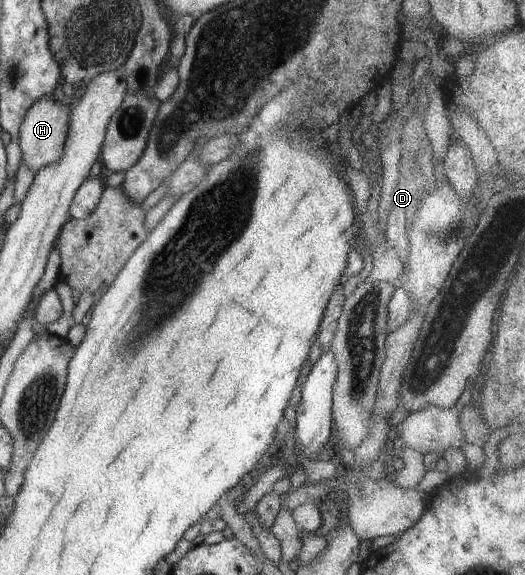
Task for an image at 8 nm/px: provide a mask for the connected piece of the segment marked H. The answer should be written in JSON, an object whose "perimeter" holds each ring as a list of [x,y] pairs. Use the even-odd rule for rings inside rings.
{"perimeter":[[[48,95],[35,100],[25,112],[19,126],[19,147],[21,160],[30,169],[36,172],[44,165],[58,160],[63,151],[66,138],[70,110],[60,101],[51,99]]]}

